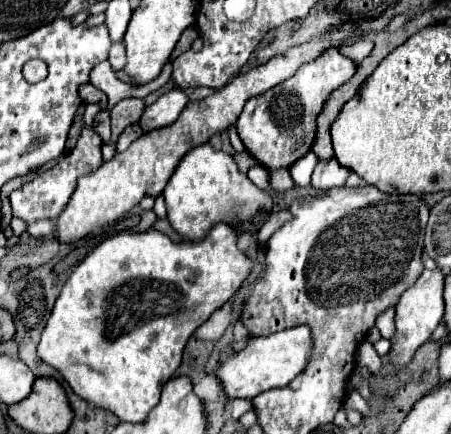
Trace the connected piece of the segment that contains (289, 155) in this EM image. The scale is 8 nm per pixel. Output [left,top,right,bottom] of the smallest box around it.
[235,48,357,170]

